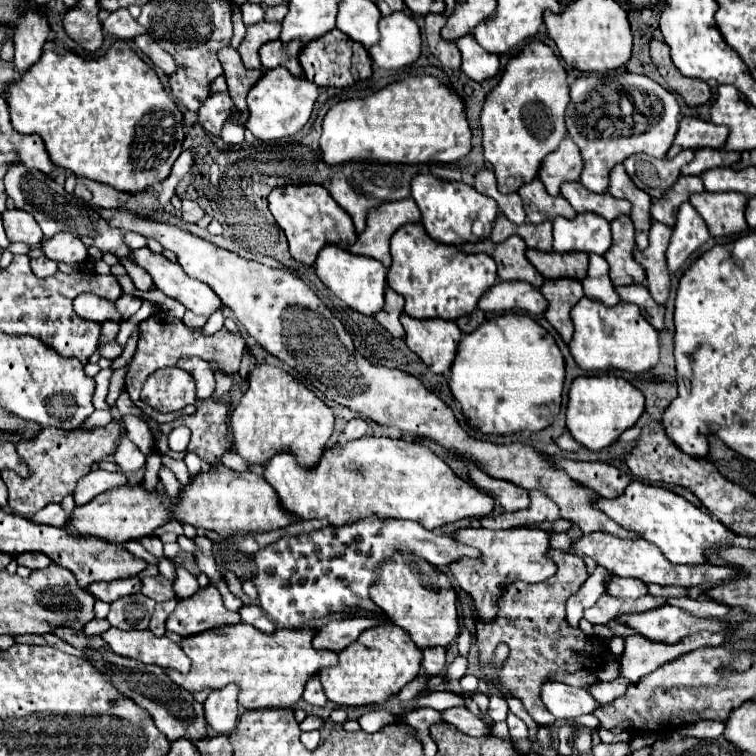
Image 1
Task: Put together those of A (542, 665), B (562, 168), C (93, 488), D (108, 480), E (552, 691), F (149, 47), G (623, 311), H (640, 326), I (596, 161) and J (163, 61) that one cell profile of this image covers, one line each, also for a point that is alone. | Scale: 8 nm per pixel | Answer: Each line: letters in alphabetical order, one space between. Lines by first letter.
A
B
C D
E
F J
G H
I

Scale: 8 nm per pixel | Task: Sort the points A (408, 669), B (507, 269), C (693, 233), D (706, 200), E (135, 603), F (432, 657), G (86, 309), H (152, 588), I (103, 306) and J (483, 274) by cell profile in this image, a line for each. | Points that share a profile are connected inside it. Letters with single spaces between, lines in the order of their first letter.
A
B
C
D
E
F
G I
H
J

